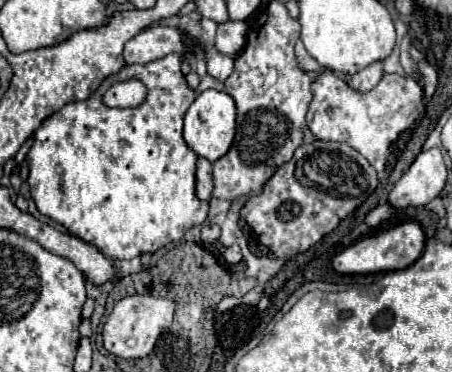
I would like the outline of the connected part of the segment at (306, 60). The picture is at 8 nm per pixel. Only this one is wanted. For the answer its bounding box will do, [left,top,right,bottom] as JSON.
[295,41,321,73]

